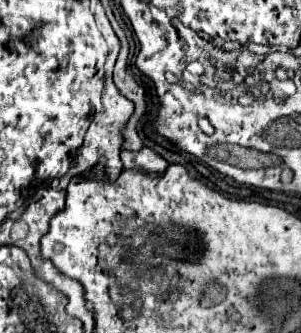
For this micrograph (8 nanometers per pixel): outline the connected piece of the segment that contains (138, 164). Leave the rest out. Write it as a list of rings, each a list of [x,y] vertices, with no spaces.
[[[143,147],[139,151],[129,151],[123,149],[121,151],[121,159],[123,159],[123,167],[135,167],[135,169],[143,169],[143,171],[153,171],[153,173],[163,173],[165,167],[169,165],[159,153],[155,153],[151,147]]]

